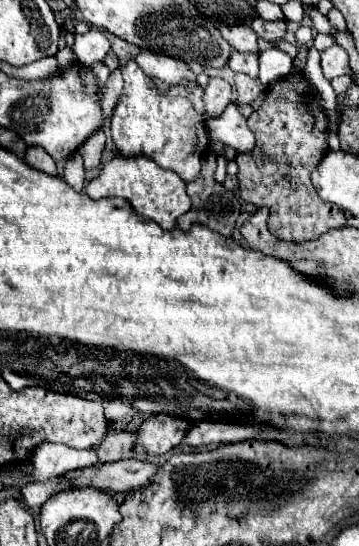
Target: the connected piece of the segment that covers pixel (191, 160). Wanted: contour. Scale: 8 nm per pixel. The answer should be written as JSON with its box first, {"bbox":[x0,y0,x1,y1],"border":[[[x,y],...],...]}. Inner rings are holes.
{"bbox":[110,59,208,183],"border":[[[130,59],[122,67],[122,77],[124,89],[110,121],[112,141],[118,153],[122,157],[146,155],[156,165],[176,171],[186,183],[194,181],[194,177],[198,177],[200,173],[200,153],[206,149],[208,139],[204,135],[204,119],[194,111],[192,103],[184,95],[186,89],[178,85],[172,87],[168,95],[160,95],[154,85],[154,79],[146,77],[146,73],[138,69],[134,59]]]}

